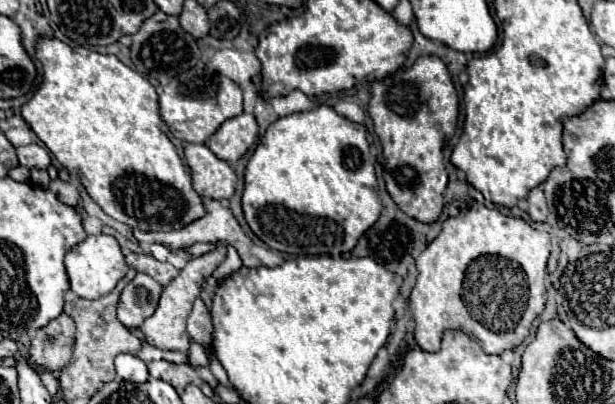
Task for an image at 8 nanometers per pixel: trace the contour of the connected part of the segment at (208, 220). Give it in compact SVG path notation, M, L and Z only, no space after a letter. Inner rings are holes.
M204 198L204 208L206 208L206 214L204 214L200 220L188 224L188 226L182 228L182 230L174 230L174 232L142 232L142 230L134 230L134 238L136 238L138 242L142 242L142 244L158 242L158 244L164 244L164 246L168 246L168 248L172 248L172 250L182 250L182 248L192 246L192 244L196 244L196 242L228 242L230 246L236 248L236 252L240 254L240 260L242 260L244 266L248 266L248 268L260 266L262 262L250 254L252 240L246 236L246 232L242 230L242 226L240 226L238 220L234 218L232 210L226 208L226 206L222 206L222 202L218 202L218 200L206 200L206 198Z

